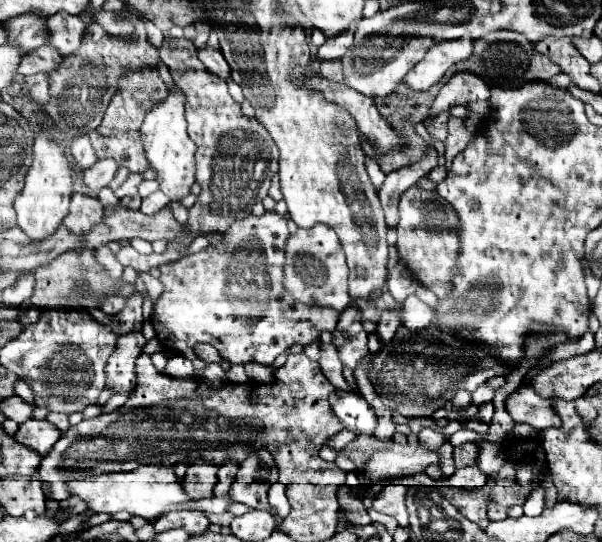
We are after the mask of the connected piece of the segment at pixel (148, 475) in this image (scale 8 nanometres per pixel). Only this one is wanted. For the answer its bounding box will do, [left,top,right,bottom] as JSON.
[67,465,189,521]

